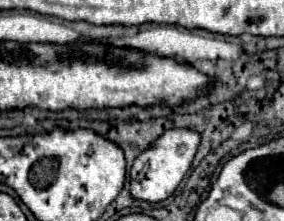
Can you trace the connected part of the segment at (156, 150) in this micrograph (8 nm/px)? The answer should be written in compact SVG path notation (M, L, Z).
M168 129L146 151L142 151L132 165L132 197L142 201L164 201L176 191L188 173L192 159L200 145L200 133L194 129Z

